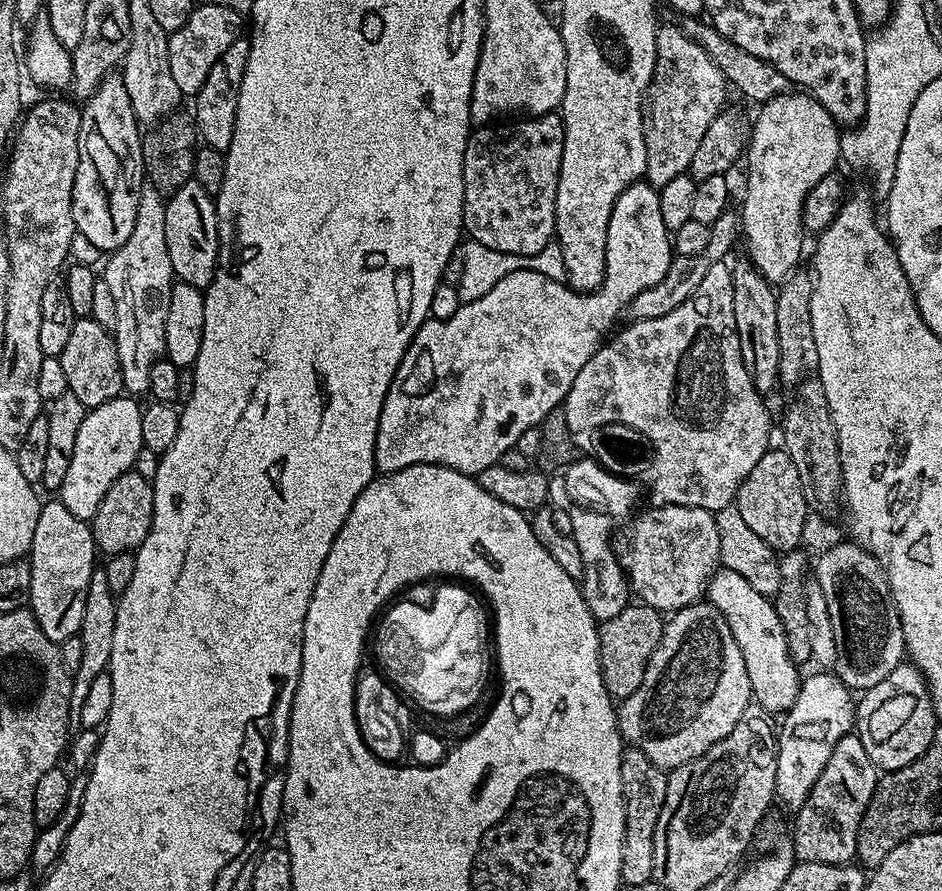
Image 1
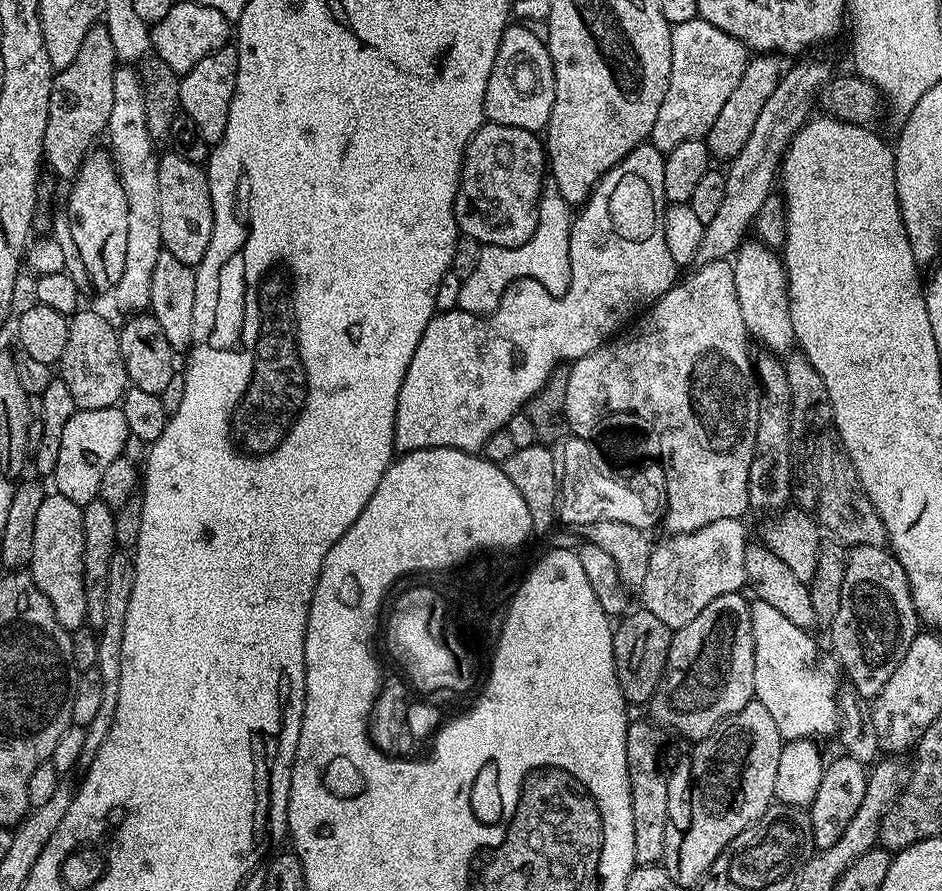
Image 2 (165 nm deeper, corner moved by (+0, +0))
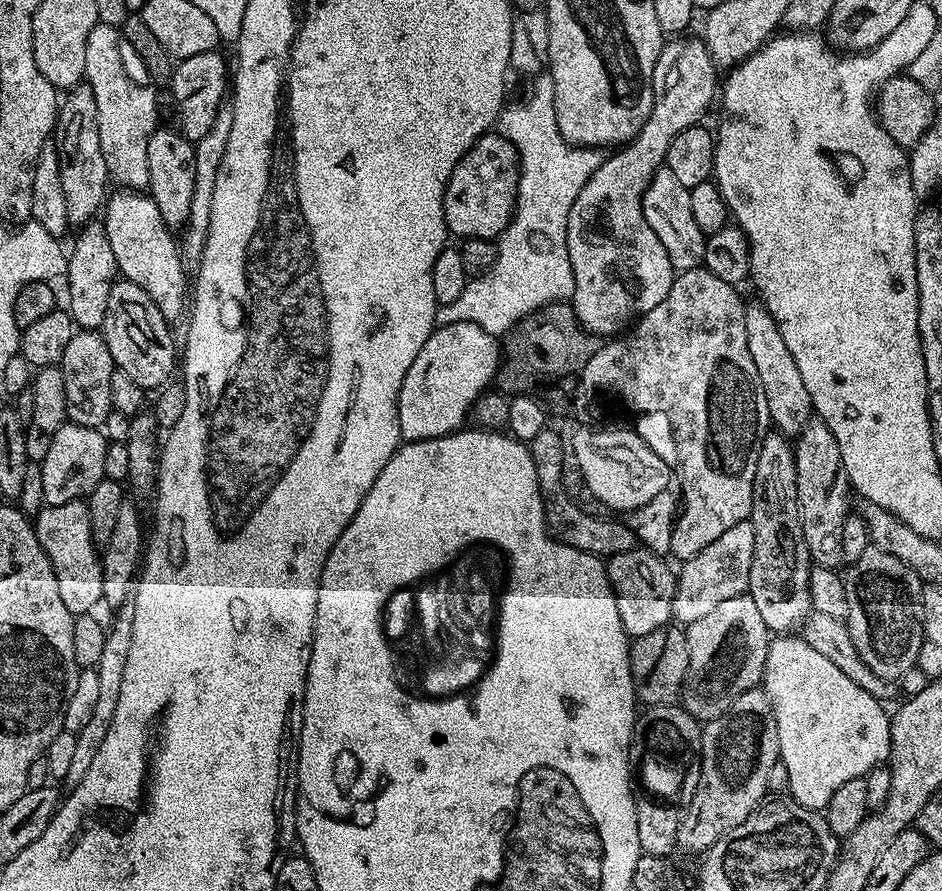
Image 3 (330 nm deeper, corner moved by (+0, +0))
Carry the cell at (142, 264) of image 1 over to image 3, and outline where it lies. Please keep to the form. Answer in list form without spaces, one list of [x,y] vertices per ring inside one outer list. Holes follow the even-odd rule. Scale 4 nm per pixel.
[[[97,22],[94,30],[90,30],[90,39],[86,42],[86,70],[84,80],[94,90],[94,102],[98,105],[98,142],[102,154],[106,158],[106,170],[113,181],[116,180],[121,189],[144,190],[147,189],[150,178],[150,166],[146,163],[146,146],[150,146],[150,138],[158,127],[156,121],[156,96],[147,83],[139,84],[128,73],[124,65],[124,56],[120,53],[122,48],[122,32],[117,25]]]

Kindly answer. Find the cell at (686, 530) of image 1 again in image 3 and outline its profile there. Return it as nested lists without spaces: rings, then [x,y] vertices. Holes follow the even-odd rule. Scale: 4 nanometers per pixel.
[[[751,519],[738,522],[722,534],[710,546],[706,546],[689,560],[683,561],[680,567],[680,581],[674,584],[674,595],[671,597],[672,616],[681,625],[692,624],[698,618],[710,614],[718,602],[726,602],[735,596],[747,593],[750,578],[750,562],[754,558],[754,526]]]

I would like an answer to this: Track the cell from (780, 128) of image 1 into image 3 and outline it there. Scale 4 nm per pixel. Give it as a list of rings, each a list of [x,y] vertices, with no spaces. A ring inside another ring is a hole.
[[[759,302],[749,303],[744,309],[746,318],[746,346],[750,346],[750,358],[754,358],[754,370],[758,370],[758,382],[766,394],[768,419],[775,431],[789,438],[800,435],[808,421],[813,419],[814,409],[810,394],[806,394],[806,385],[802,383],[802,374],[794,366],[794,357],[782,339],[778,326],[771,314]]]

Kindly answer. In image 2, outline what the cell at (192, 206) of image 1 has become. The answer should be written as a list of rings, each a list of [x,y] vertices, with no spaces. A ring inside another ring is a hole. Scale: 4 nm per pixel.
[[[173,150],[159,157],[158,170],[158,222],[162,226],[163,251],[174,254],[178,262],[197,265],[202,262],[210,246],[210,234],[214,230],[212,199],[208,185],[208,173],[203,167],[187,161]]]

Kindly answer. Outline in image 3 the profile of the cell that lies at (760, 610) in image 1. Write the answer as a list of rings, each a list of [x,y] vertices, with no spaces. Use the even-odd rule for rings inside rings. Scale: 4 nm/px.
[[[780,634],[769,643],[762,688],[772,703],[772,716],[778,726],[779,763],[784,764],[788,771],[787,795],[803,808],[827,809],[838,786],[867,777],[873,768],[889,759],[892,746],[889,713],[884,713],[883,706],[871,696],[868,688],[850,682],[850,678],[846,678],[846,674],[842,674],[830,658],[818,654],[818,650],[814,650],[804,639],[796,637],[795,640],[792,634]]]

